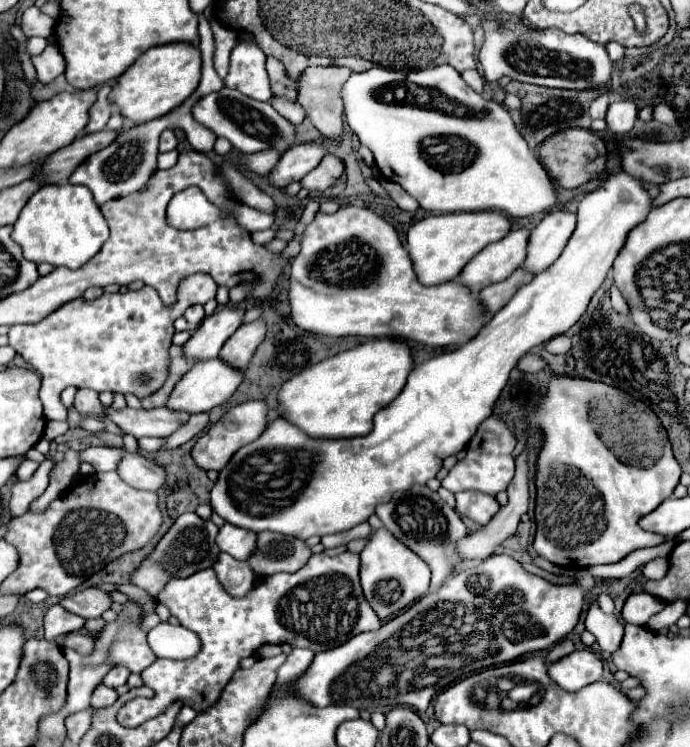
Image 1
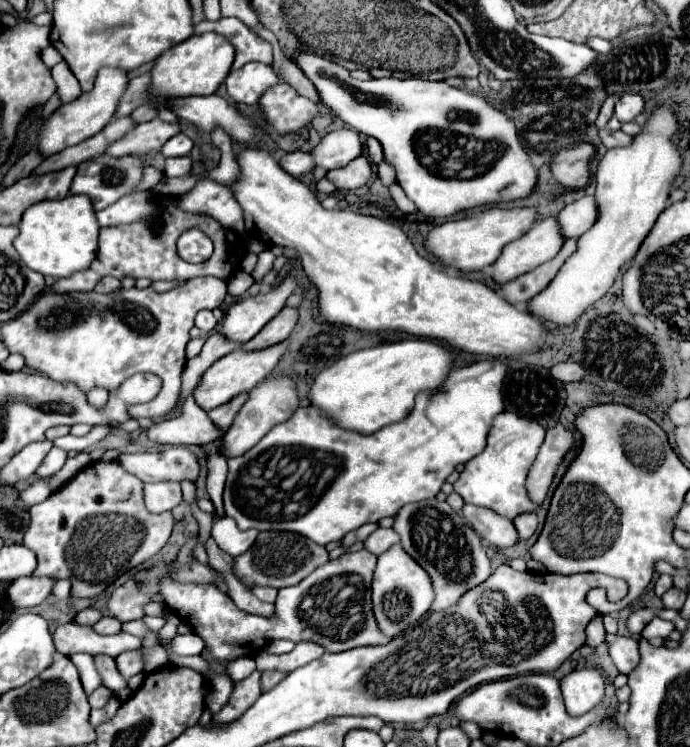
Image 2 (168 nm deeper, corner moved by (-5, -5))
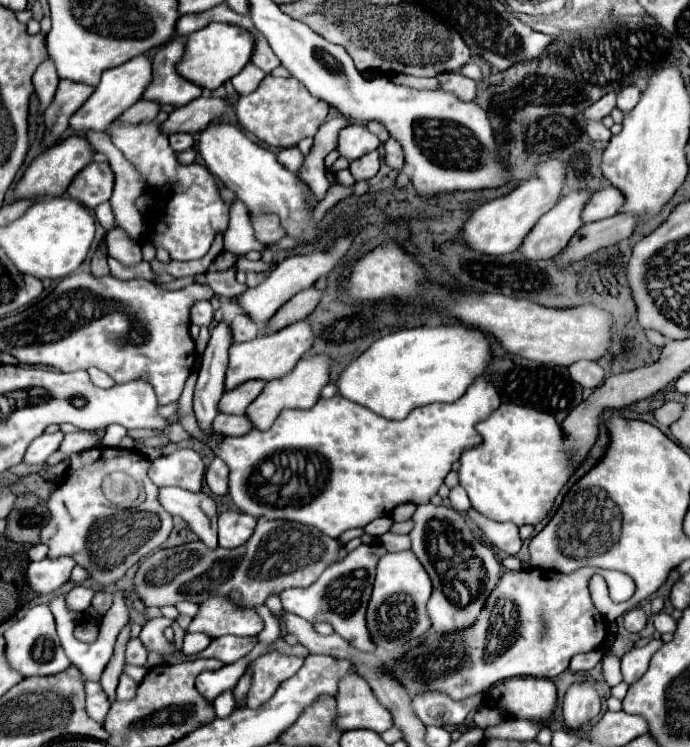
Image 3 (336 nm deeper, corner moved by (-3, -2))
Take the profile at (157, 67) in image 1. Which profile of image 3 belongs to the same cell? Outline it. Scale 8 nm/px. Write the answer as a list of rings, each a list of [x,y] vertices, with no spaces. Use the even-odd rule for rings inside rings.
[[[210,23],[208,27],[194,31],[188,37],[182,63],[178,63],[178,75],[186,75],[186,79],[198,83],[198,87],[202,89],[218,89],[248,63],[252,49],[254,39],[244,29],[226,23]]]

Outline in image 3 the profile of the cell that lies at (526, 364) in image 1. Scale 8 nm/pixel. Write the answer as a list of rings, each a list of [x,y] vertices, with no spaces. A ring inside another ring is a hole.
[[[578,361],[568,367],[570,377],[582,387],[594,389],[604,381],[604,369],[596,361]]]

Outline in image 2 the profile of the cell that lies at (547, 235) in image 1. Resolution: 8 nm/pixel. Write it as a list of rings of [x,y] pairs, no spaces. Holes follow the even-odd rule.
[[[584,196],[572,204],[568,204],[560,214],[558,222],[564,230],[564,238],[580,236],[590,230],[598,220],[598,204],[594,196]]]

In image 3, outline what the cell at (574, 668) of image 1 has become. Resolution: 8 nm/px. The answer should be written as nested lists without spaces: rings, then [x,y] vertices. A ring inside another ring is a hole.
[[[580,681],[580,683],[574,683],[568,687],[562,709],[564,709],[566,725],[572,731],[578,731],[580,727],[584,727],[586,723],[590,723],[592,719],[598,717],[600,697],[590,683]]]

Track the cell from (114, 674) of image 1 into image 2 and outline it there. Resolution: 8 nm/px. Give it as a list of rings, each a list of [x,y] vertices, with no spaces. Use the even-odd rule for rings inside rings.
[[[128,650],[128,652],[122,652],[120,656],[116,656],[116,664],[118,664],[118,670],[120,674],[128,680],[130,676],[138,674],[144,670],[144,660],[142,660],[142,654],[138,650]]]

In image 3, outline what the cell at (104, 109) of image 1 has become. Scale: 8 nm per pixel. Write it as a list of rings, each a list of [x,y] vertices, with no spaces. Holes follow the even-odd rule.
[[[176,37],[158,49],[158,53],[152,59],[154,79],[150,81],[150,87],[146,87],[146,93],[142,93],[144,101],[184,107],[202,95],[202,89],[198,85],[180,77],[174,69],[174,65],[182,59],[182,53],[184,53],[182,37]]]

